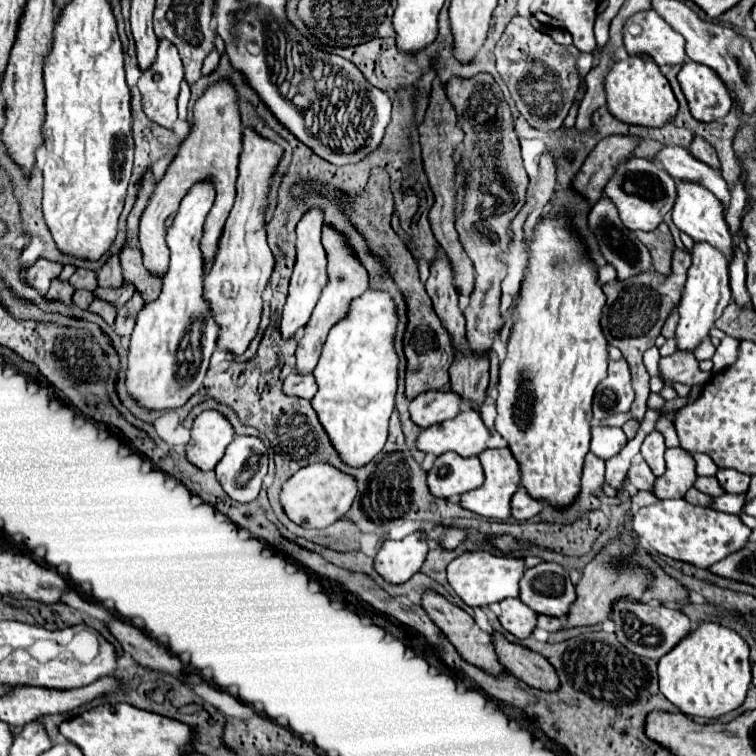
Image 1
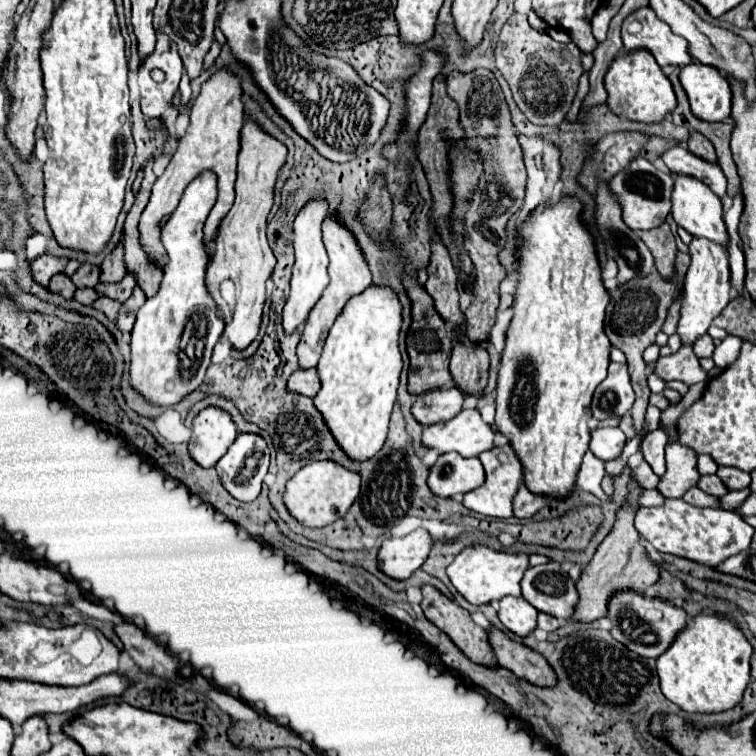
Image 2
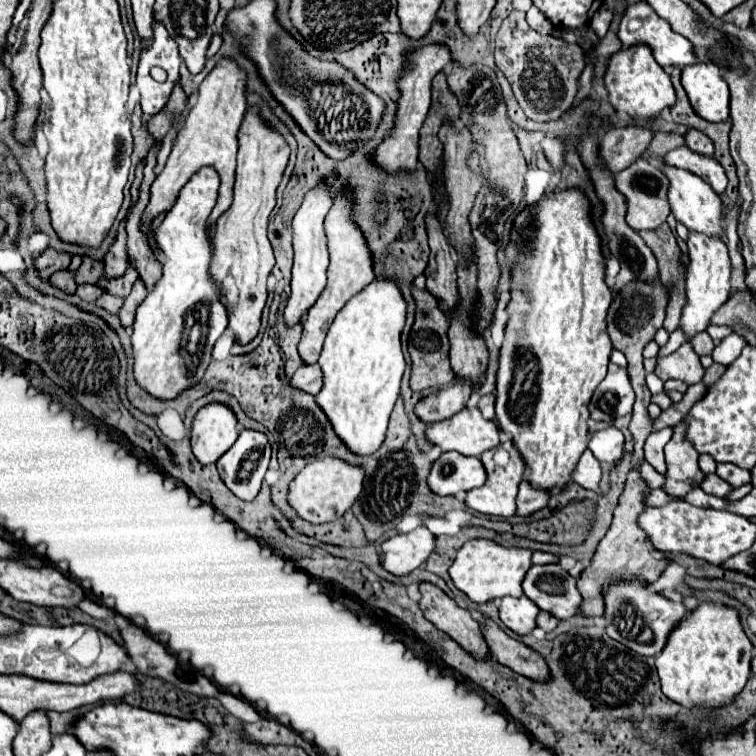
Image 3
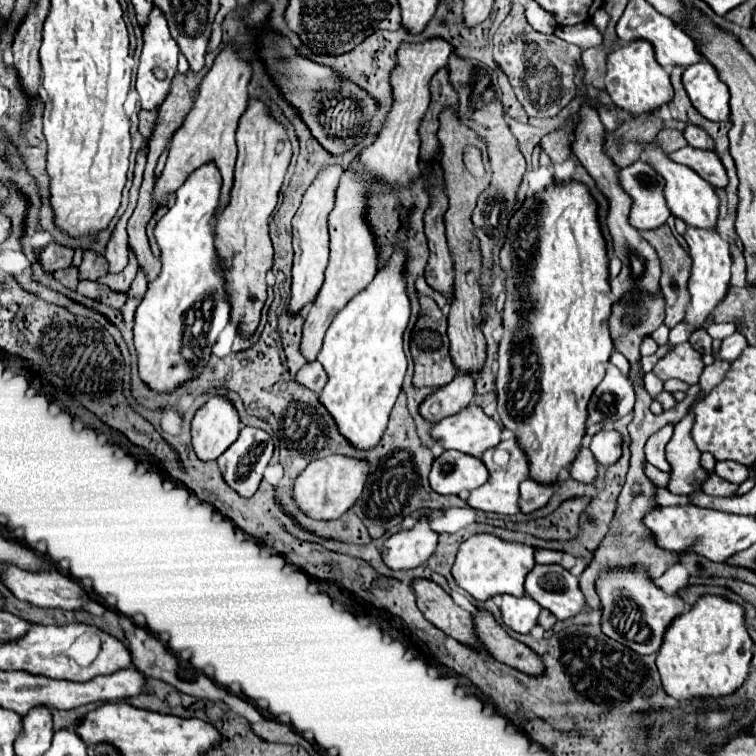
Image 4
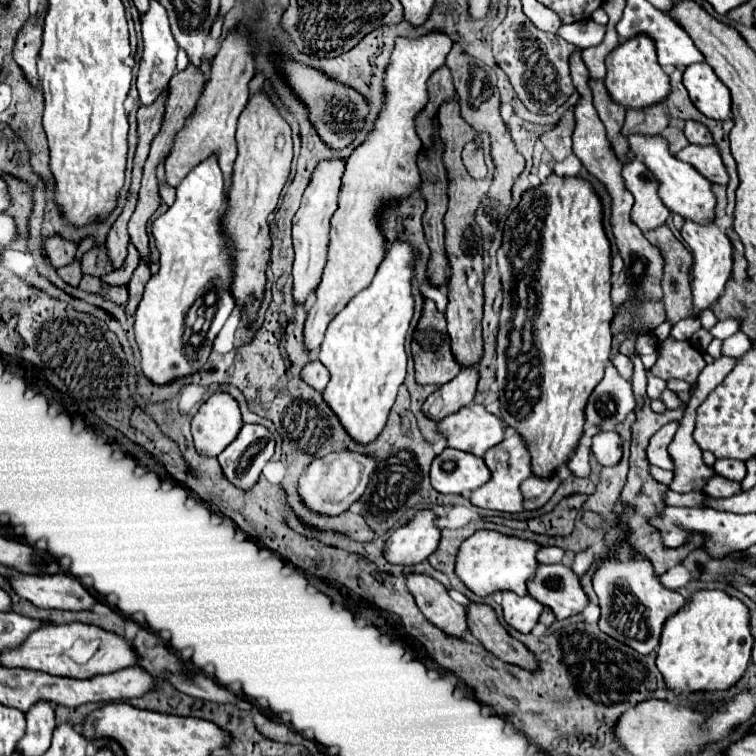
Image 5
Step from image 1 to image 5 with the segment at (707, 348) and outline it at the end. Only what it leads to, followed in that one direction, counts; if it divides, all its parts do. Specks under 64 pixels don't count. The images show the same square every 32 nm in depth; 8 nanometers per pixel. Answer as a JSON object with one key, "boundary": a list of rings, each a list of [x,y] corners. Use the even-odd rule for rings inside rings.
{"boundary":[[[700,328],[698,332],[694,332],[692,334],[692,338],[690,338],[690,342],[694,344],[694,346],[698,346],[702,352],[706,352],[706,348],[708,348],[708,344],[712,342],[712,336],[710,336],[710,332],[708,330],[704,330],[704,328]]]}

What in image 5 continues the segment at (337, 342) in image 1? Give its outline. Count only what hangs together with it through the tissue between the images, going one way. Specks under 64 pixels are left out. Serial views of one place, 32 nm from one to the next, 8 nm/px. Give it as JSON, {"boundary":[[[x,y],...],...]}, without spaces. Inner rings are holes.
{"boundary":[[[396,240],[382,260],[372,284],[358,292],[348,306],[330,322],[318,360],[328,368],[330,382],[322,396],[328,408],[336,412],[344,432],[362,446],[372,444],[388,420],[398,388],[406,378],[404,334],[414,314],[410,278],[416,252]]]}

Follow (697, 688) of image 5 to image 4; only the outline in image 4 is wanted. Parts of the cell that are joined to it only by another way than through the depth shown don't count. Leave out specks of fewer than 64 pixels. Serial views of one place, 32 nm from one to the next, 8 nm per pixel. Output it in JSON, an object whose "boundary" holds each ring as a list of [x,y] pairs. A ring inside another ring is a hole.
{"boundary":[[[704,596],[666,630],[664,644],[656,656],[662,688],[678,702],[730,696],[750,672],[752,650],[754,644],[744,626],[744,608],[726,598]]]}

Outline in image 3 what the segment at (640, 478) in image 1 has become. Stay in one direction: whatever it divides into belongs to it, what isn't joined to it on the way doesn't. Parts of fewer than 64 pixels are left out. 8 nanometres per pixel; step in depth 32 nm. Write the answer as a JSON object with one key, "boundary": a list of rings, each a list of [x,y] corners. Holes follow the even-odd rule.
{"boundary":[[[640,462],[638,472],[640,472],[642,480],[648,484],[648,488],[660,488],[664,484],[664,476],[658,474],[654,468],[650,468],[648,462]]]}

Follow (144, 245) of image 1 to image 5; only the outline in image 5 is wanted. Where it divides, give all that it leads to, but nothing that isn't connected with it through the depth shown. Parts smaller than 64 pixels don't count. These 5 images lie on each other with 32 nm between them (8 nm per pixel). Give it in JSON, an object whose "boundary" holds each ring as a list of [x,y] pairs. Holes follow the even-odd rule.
{"boundary":[[[236,30],[228,34],[228,38],[222,42],[220,52],[212,60],[212,70],[206,76],[206,84],[202,88],[202,96],[196,104],[196,110],[186,120],[184,128],[174,138],[170,156],[166,158],[166,184],[172,188],[178,188],[180,180],[200,162],[204,162],[208,156],[218,156],[220,170],[224,174],[224,190],[230,190],[232,184],[232,164],[236,160],[236,124],[238,116],[246,108],[246,102],[250,98],[248,84],[254,76],[254,60],[250,54],[250,46],[246,44],[246,34]]]}

